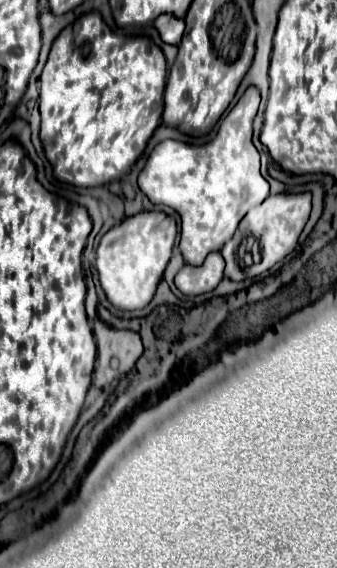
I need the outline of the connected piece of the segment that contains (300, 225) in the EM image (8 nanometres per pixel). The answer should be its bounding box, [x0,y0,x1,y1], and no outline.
[221,192,311,282]

